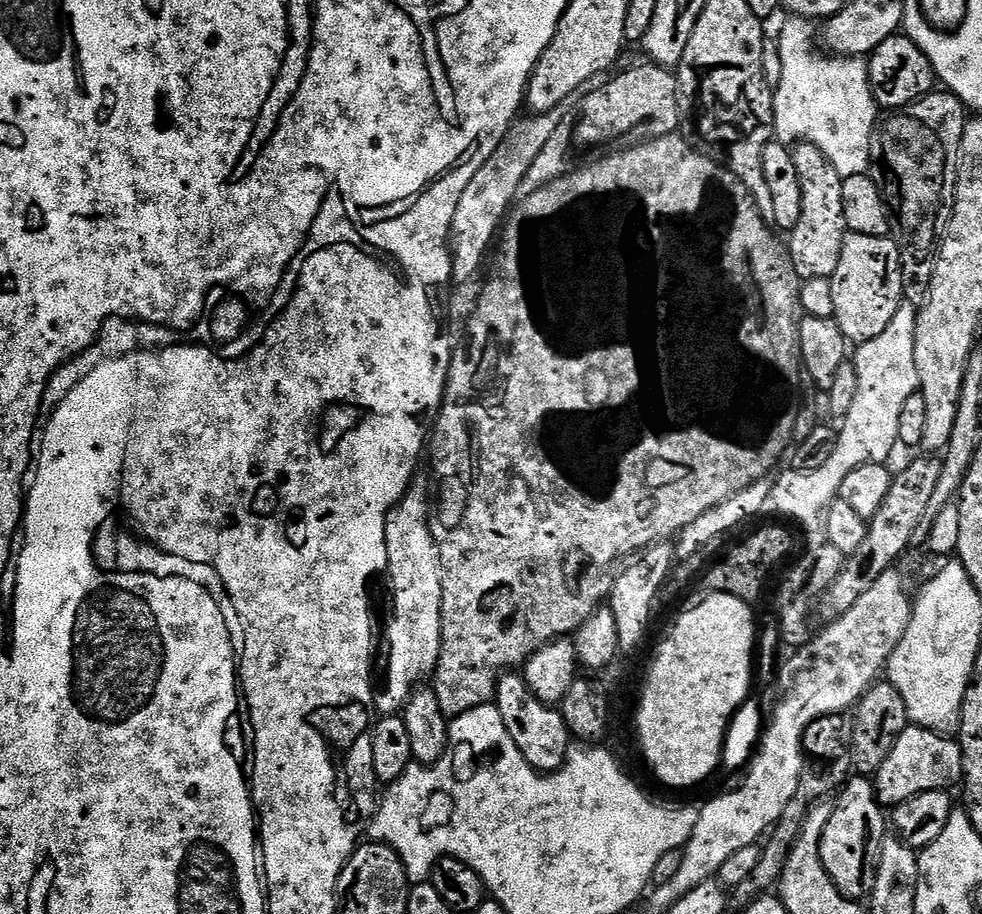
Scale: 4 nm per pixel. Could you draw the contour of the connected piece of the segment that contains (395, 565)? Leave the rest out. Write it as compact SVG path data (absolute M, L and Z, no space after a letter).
M417 479L415 483L409 487L405 492L404 497L401 498L399 504L392 509L388 516L386 524L386 558L388 559L388 566L386 569L386 576L392 579L392 588L396 593L392 596L392 612L396 615L396 621L388 628L388 681L384 684L384 689L379 689L376 692L376 710L377 713L386 716L395 716L403 709L408 700L411 699L412 693L417 686L423 685L424 680L433 675L437 664L440 663L440 648L442 647L442 598L444 597L444 561L440 558L440 547L436 545L436 539L432 533L432 526L430 523L430 500L428 504L428 484L424 480Z

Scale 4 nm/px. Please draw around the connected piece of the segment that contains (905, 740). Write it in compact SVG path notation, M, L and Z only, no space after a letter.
M910 726L894 742L894 750L890 750L890 758L876 771L874 783L881 805L895 806L923 792L952 790L963 778L964 751L951 735Z

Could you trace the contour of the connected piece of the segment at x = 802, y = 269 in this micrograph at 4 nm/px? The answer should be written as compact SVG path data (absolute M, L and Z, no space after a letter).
M797 143L792 148L794 170L798 170L798 178L802 182L802 214L798 222L786 236L788 256L792 259L794 270L801 281L814 278L829 279L838 270L838 258L842 258L842 242L848 235L844 203L842 202L842 186L844 177L834 170L834 166L813 144Z

